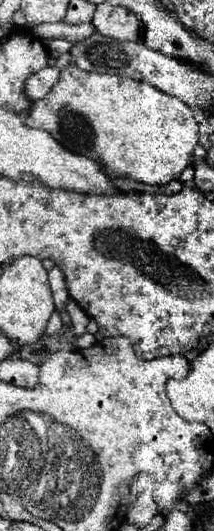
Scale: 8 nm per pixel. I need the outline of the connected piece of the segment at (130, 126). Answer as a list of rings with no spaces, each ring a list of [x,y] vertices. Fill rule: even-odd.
[[[68,64],[50,90],[50,94],[34,102],[28,110],[26,124],[32,128],[48,130],[64,148],[96,158],[108,176],[126,176],[136,182],[164,186],[178,178],[182,170],[190,164],[194,146],[198,144],[198,120],[194,112],[176,96],[164,94],[154,86],[148,86],[134,78],[124,78],[116,74],[96,74],[84,72],[76,64]]]

